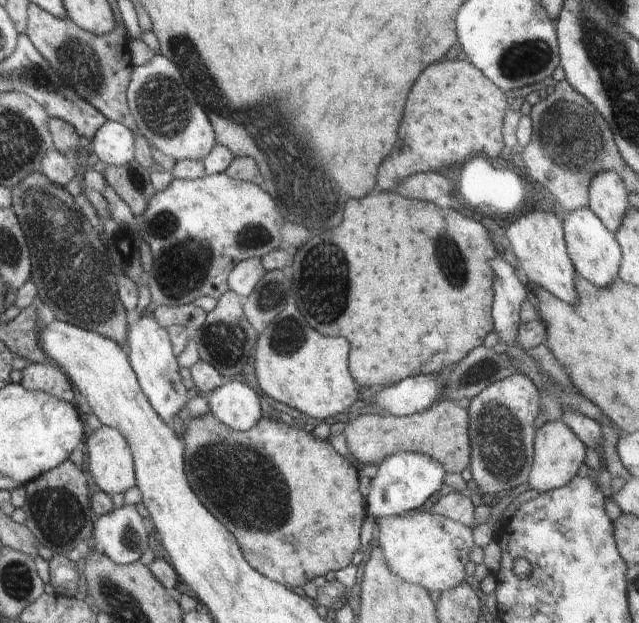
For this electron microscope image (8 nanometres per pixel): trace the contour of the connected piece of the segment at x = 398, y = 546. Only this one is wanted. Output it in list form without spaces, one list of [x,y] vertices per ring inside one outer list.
[[[428,512],[416,515],[381,516],[377,520],[379,542],[392,572],[406,582],[421,584],[428,591],[444,592],[468,580],[465,564],[476,546],[472,529],[461,522]]]

